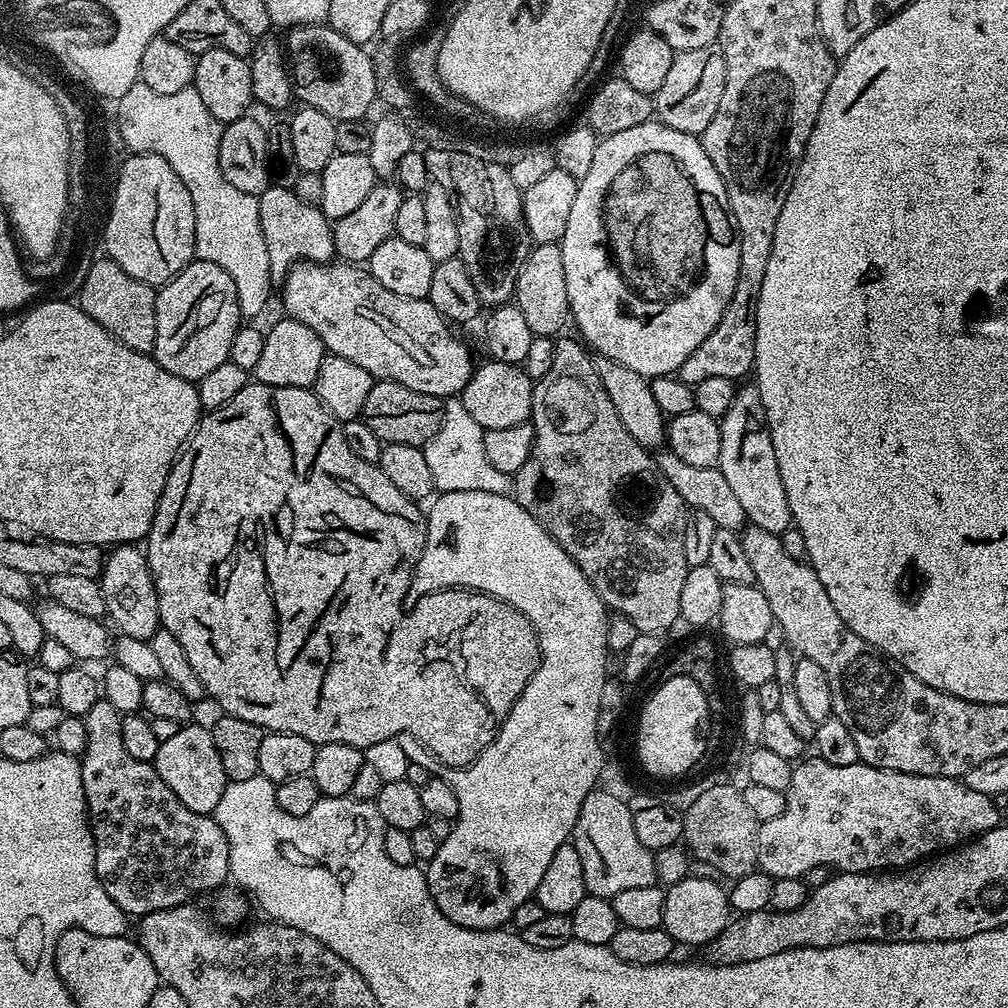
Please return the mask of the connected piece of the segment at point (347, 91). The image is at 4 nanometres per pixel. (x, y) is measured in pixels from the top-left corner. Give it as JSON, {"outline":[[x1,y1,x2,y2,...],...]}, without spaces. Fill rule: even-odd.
{"outline":[[328,24,297,25,289,32,284,49,293,93,303,105,318,109,338,121,359,119,360,108,377,103,373,57,361,45,343,38]]}

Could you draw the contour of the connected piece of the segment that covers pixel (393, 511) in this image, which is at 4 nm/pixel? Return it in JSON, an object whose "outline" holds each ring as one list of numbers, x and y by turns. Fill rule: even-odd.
{"outline":[[250,382,242,390,238,390,238,394,234,394,234,398,230,398,230,402,226,402,226,406,211,409,207,414,201,415,196,431,188,437,188,443,184,445,180,455,177,456,176,463,173,464,170,474,166,478,166,486,162,490,160,501,156,507,152,529,149,530,146,537,146,545,148,544,146,555,152,571,152,581,158,594,162,627,170,630,170,634,174,634,174,638,178,638,178,642,182,642,182,650,186,650,186,658,190,658,190,666,194,666,194,674,198,674,205,693,209,697,213,696,224,707,221,709,227,715,237,716,246,722,254,722,254,726,263,728,268,732,298,734,317,746,330,742,342,742,346,746,354,746,361,750,372,750,375,749,378,742,395,740,398,734,409,732,414,734,414,738,418,738,420,743,425,744,440,759,440,763,451,768,467,768,469,764,472,764,483,754,486,746,495,738,496,729,507,718,514,702,518,702,522,690,528,684,528,679,536,672,536,668,540,664,540,643,535,630,532,629,532,623,517,608,512,608,504,600,495,600,485,592,473,592,462,588,445,588,442,592,432,592,429,596,419,597,415,601,417,604,409,612,404,612,404,595,409,595,412,571,416,569,418,558,426,546,427,533,428,521,425,509,417,501,406,498,406,494,402,494,402,490,398,490,398,486,394,486,394,482,390,482,390,478,386,478,386,474,382,474,379,464,362,462,362,458,358,458,354,454,354,450,350,450,350,446,346,446,343,423,334,419,324,409,324,404,317,398,312,388,266,386,265,384]]}

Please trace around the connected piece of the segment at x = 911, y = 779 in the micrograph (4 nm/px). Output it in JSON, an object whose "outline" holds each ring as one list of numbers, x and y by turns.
{"outline":[[811,759,793,767,782,814,763,821,758,830,756,863,759,871,770,877,804,878,815,868,828,867,840,872,904,870,933,854,974,840,1002,823,1000,812,996,809,997,801,986,794,978,794,978,790,970,790,963,779,902,774,863,762,854,766,830,766,830,762,825,760]]}

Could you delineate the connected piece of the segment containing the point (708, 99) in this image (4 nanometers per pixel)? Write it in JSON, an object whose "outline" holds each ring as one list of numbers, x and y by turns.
{"outline":[[698,46,698,50,677,52,662,86,654,93,655,119,674,130,699,137,710,126,710,118,718,114,722,90,726,90,726,58,718,46]]}

